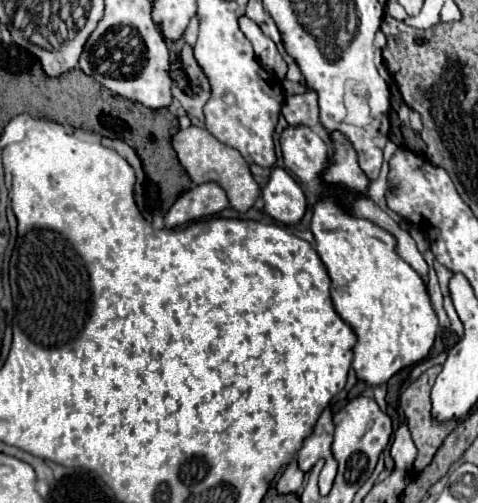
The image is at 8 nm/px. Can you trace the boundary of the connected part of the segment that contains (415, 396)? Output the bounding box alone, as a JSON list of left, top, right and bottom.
[400,366,460,478]

